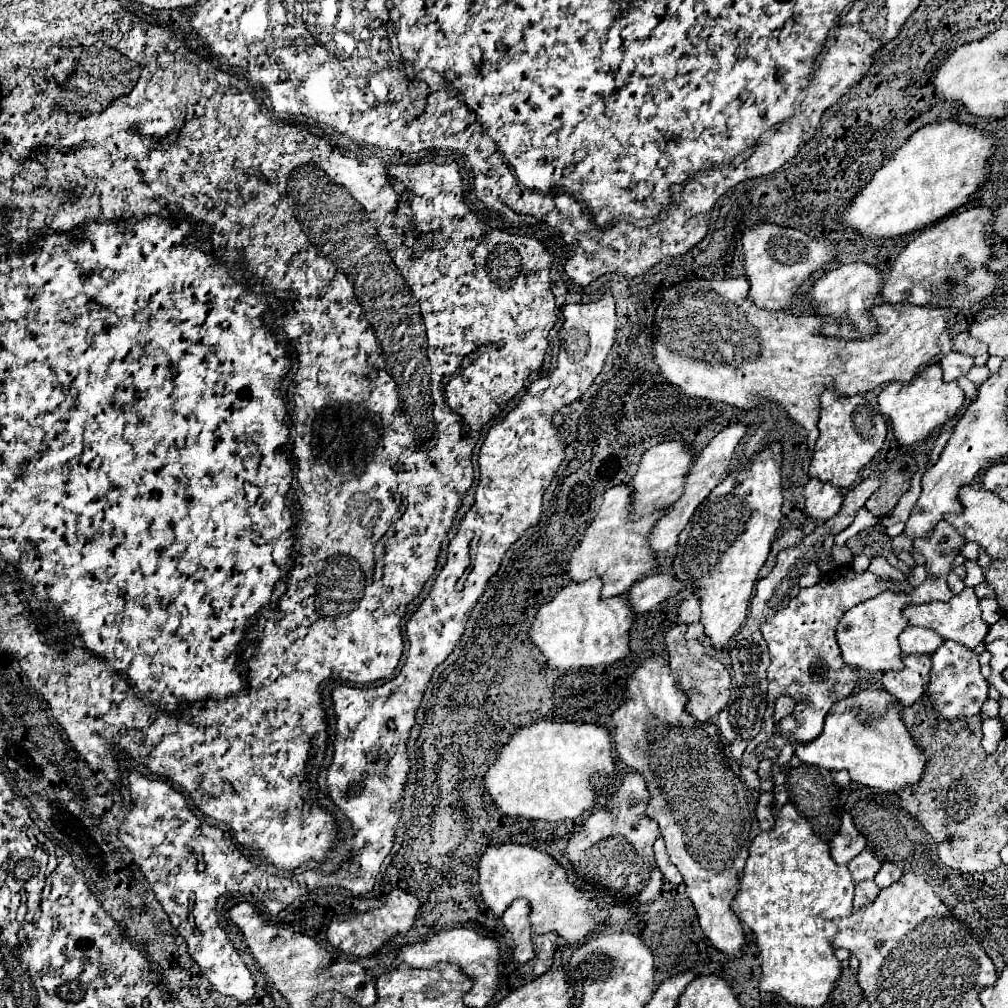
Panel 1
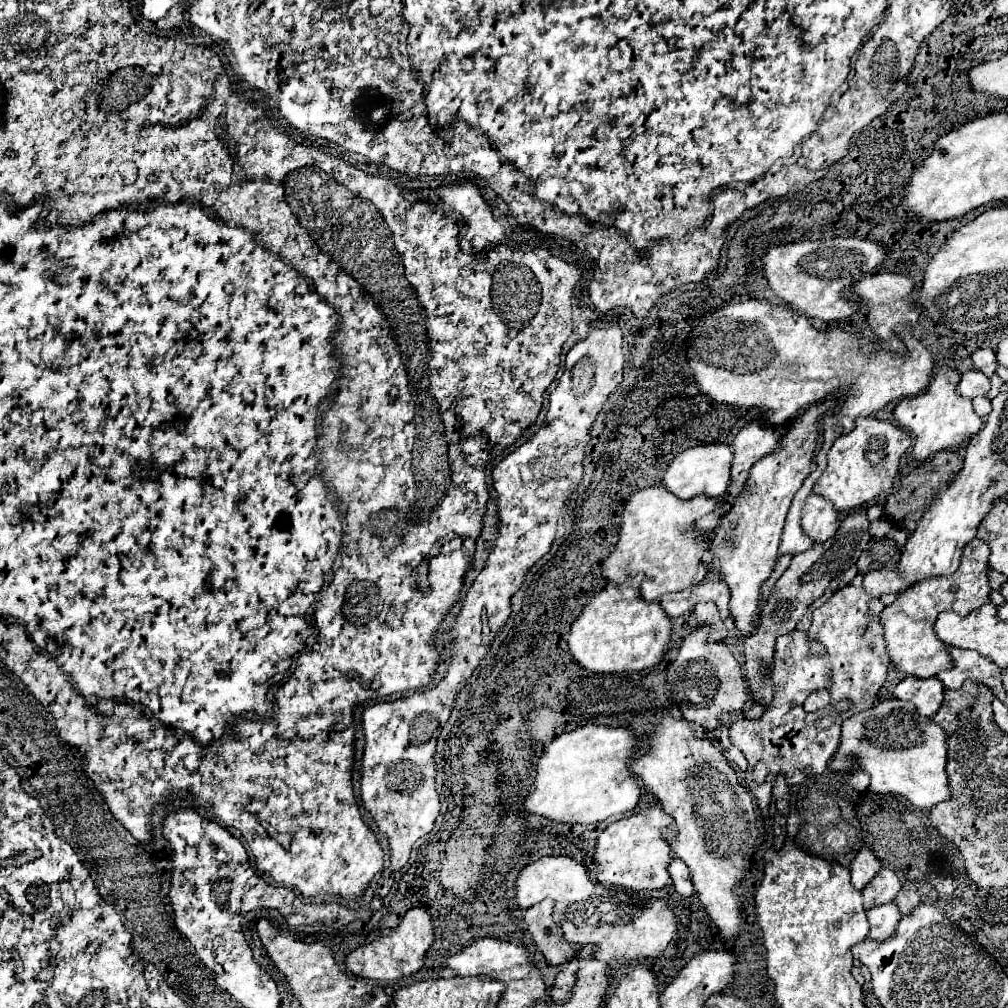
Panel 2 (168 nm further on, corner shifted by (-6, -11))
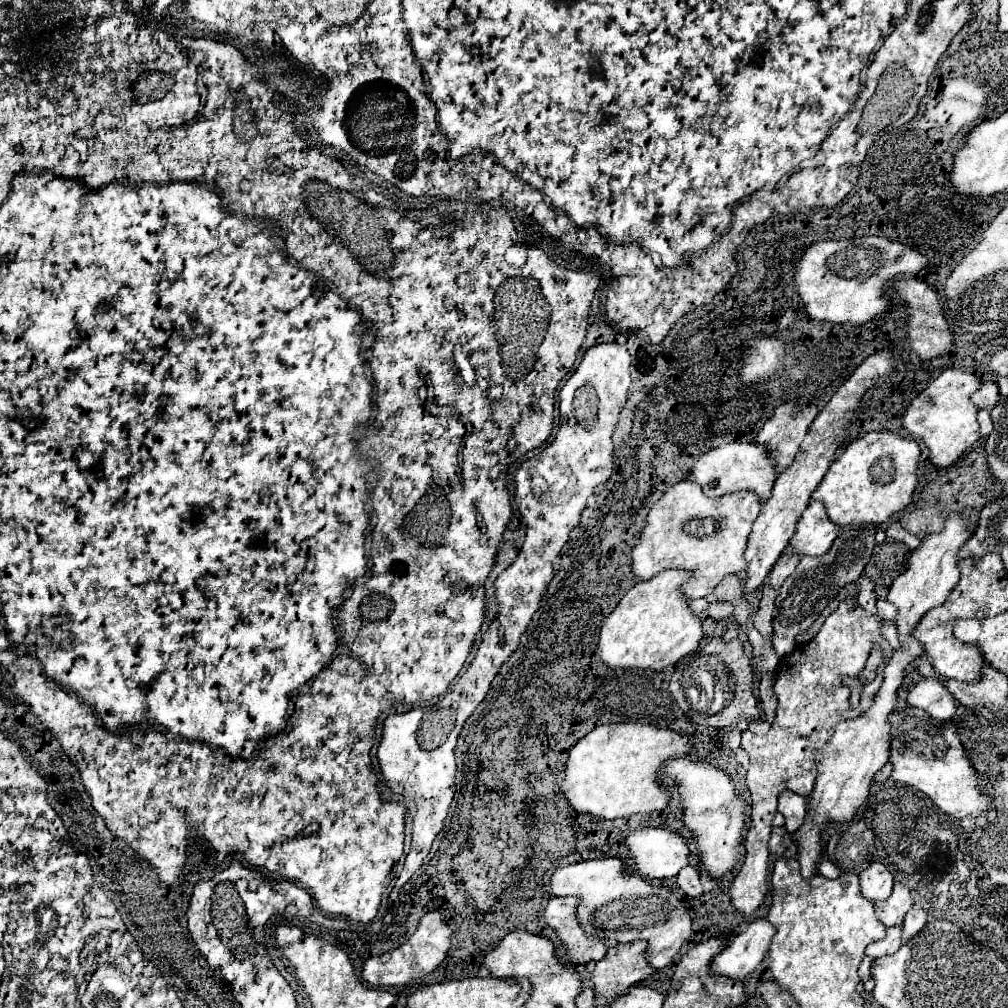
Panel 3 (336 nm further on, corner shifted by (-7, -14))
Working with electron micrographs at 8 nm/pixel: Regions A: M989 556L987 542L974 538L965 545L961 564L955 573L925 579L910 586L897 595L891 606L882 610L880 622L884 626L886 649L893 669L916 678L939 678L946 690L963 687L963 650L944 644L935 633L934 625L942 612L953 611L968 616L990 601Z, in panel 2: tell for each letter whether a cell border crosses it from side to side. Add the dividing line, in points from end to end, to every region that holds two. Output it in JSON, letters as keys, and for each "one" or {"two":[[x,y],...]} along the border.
{"A":{"two":[[950,647],[949,652],[953,664],[949,669],[942,669],[936,677]]}}

